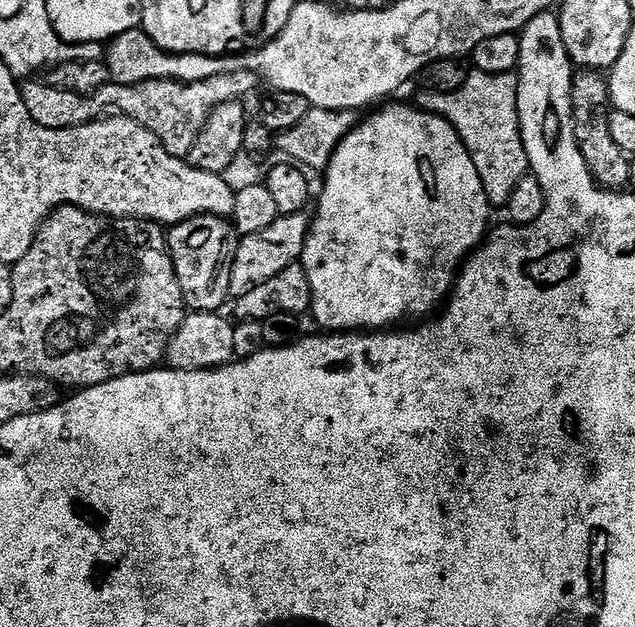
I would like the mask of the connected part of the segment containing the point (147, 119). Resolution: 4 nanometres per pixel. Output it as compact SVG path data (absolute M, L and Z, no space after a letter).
M230 73L225 77L205 79L195 83L178 83L175 79L153 79L147 83L138 83L134 87L121 87L119 83L111 81L90 95L65 92L64 89L50 87L45 81L39 81L39 83L26 81L21 84L22 100L24 101L24 109L28 109L28 113L32 113L32 121L36 121L36 125L44 125L44 129L68 129L69 127L79 127L85 123L92 123L107 114L106 107L114 107L110 109L117 109L121 114L129 115L137 123L148 128L165 145L168 153L186 157L189 156L192 145L196 145L196 137L204 129L212 109L216 109L216 105L226 102L228 97L237 96L239 94L237 91L246 91L253 85L255 79L253 74L241 74L233 75L233 73Z

